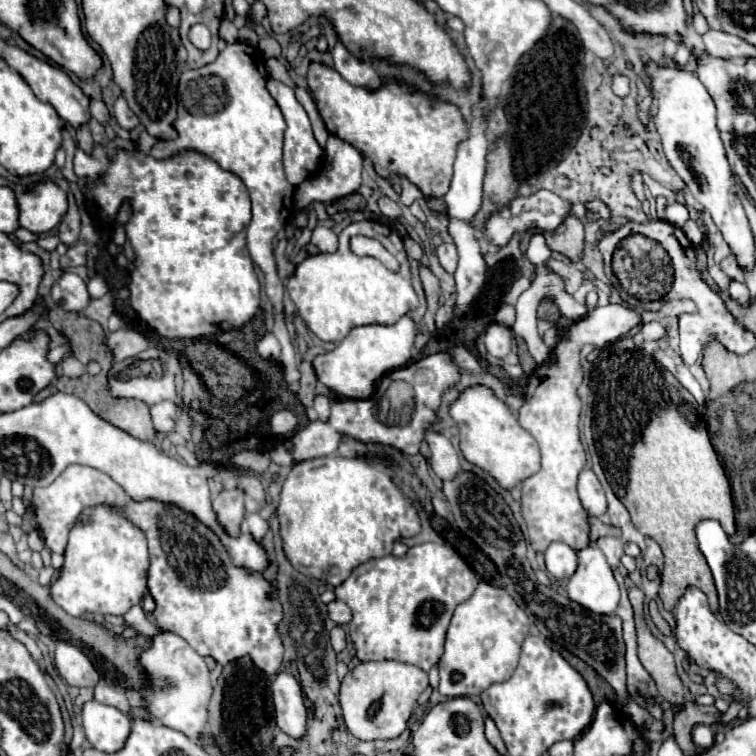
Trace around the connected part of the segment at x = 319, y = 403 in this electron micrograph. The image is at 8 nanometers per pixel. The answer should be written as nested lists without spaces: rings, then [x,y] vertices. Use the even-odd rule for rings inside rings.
[[[316,394],[312,406],[314,406],[314,410],[318,412],[318,418],[320,418],[320,420],[328,420],[328,414],[330,414],[330,398],[328,398],[328,396]]]

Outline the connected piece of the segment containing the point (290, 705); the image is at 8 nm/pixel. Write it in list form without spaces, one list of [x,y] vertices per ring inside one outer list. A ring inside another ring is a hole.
[[[278,672],[272,680],[272,702],[276,726],[288,736],[300,738],[306,734],[306,708],[298,680],[288,672]]]

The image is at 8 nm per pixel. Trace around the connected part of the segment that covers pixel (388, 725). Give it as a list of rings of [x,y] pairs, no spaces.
[[[398,660],[360,662],[350,670],[340,688],[340,704],[348,730],[360,740],[398,738],[408,724],[418,696],[428,688],[428,674],[418,666]]]

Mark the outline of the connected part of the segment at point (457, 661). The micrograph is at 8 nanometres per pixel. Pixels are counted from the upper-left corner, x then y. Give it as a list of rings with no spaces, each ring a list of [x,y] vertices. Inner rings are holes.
[[[480,582],[472,598],[454,610],[446,650],[438,662],[440,670],[440,694],[448,698],[482,694],[490,684],[506,682],[520,658],[520,646],[530,630],[530,618],[520,610],[514,598],[486,582]]]

